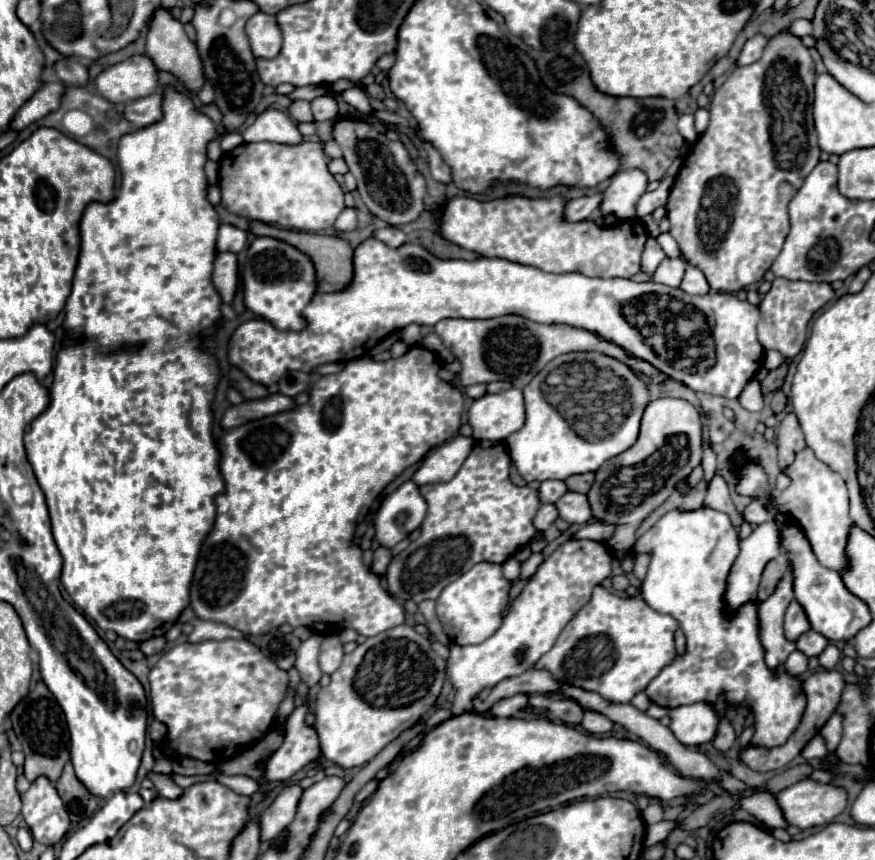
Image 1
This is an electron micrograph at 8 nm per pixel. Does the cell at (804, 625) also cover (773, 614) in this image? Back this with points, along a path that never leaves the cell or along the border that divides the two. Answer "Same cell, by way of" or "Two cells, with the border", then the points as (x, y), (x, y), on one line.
Two cells, with the border (795, 600), (789, 605), (789, 607), (787, 607), (784, 618), (784, 630), (787, 639), (796, 642)

